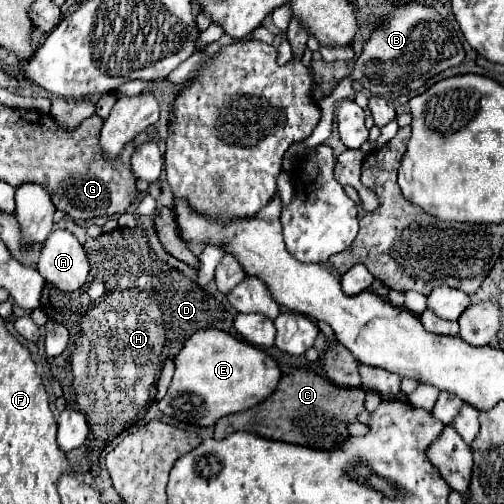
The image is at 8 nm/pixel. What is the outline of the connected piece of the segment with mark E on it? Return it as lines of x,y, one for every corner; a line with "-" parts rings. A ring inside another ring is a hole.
216,329
196,331
184,343
182,351
174,359
174,365
174,379
158,407
164,415
182,423
188,423
184,419
196,419
192,423
200,427
212,427
224,415
262,403
262,399
268,399
274,393
280,381
280,369
270,355

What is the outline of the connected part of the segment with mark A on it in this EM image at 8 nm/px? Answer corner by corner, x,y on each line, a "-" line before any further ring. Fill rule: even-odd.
56,229
42,245
36,269
60,291
76,291
86,283
90,265
78,239
66,229

